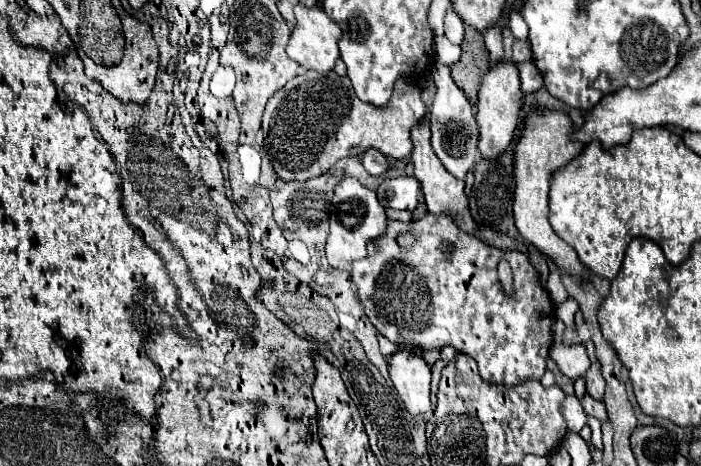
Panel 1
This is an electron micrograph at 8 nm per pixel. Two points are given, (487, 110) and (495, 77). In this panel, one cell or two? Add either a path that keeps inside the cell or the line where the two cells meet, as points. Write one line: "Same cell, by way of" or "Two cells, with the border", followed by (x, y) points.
Same cell, by way of (492, 94)

